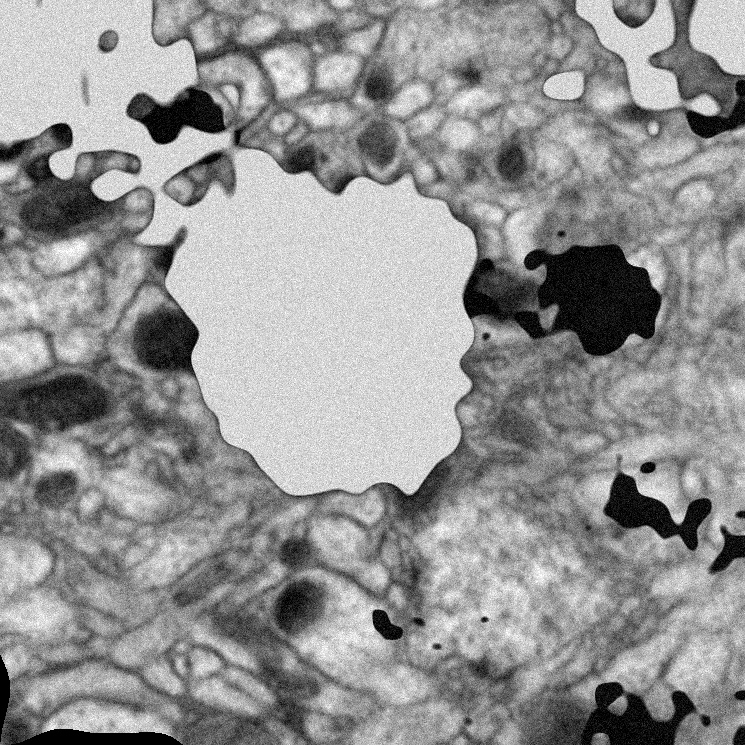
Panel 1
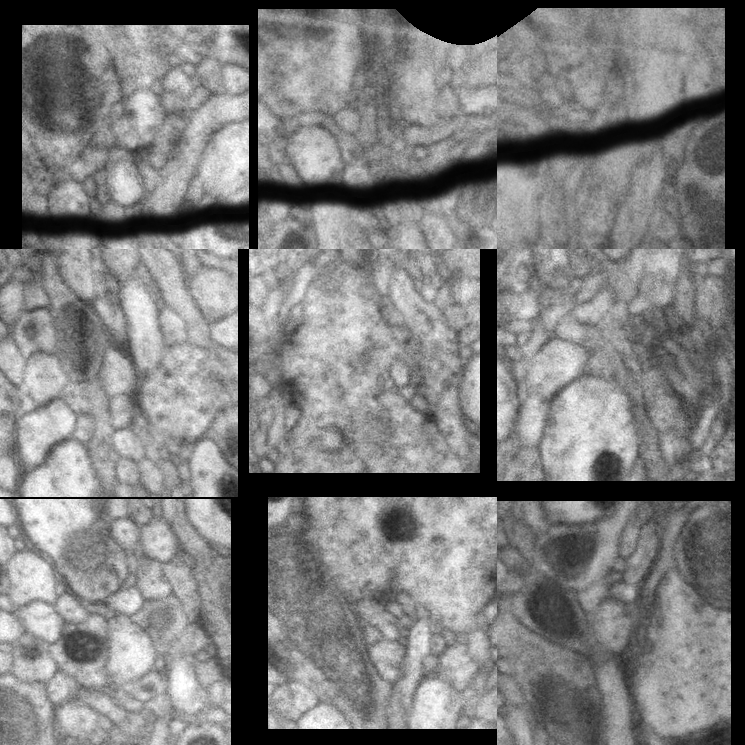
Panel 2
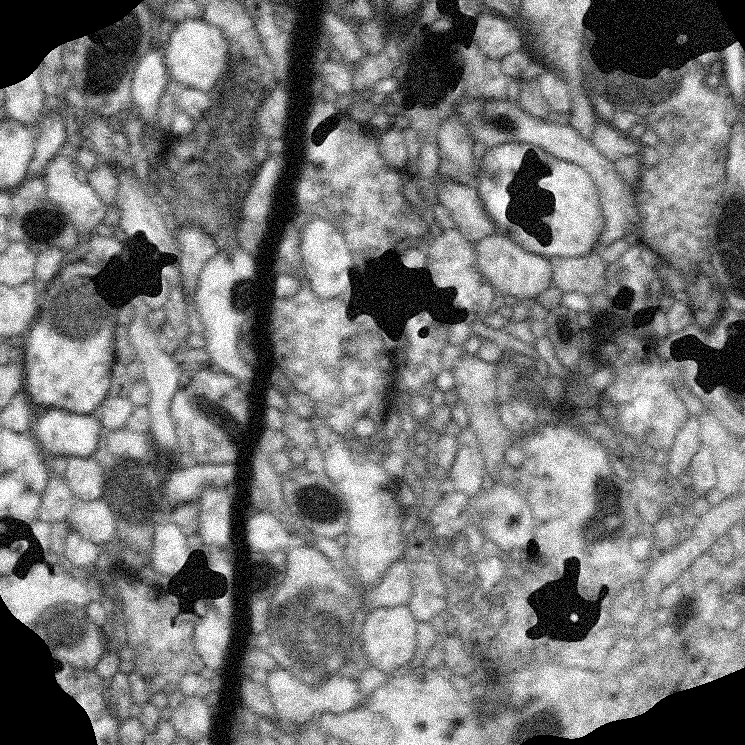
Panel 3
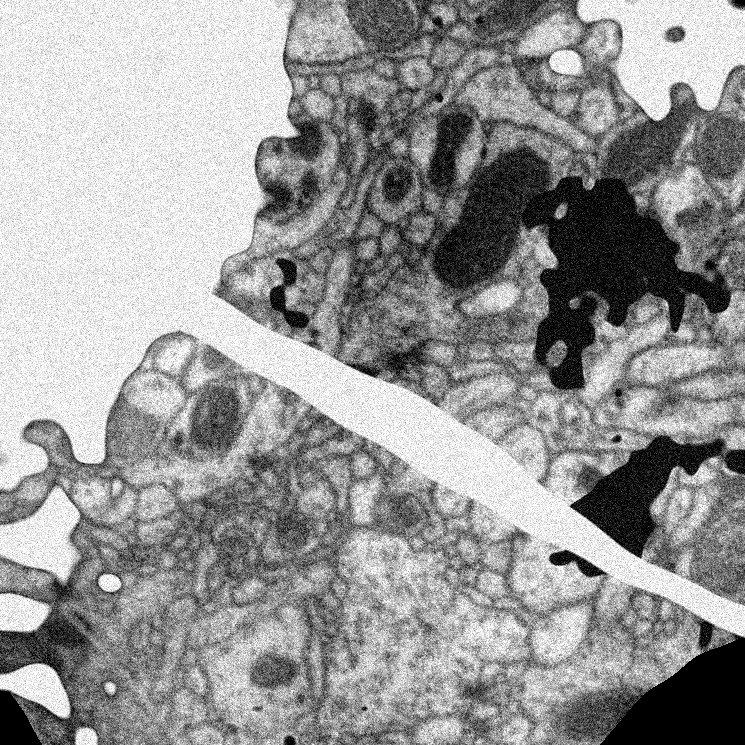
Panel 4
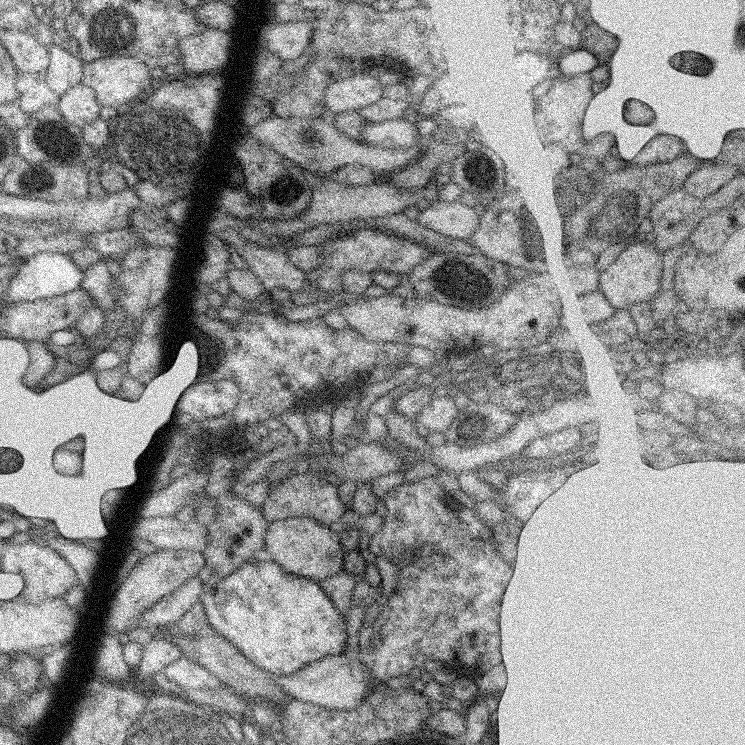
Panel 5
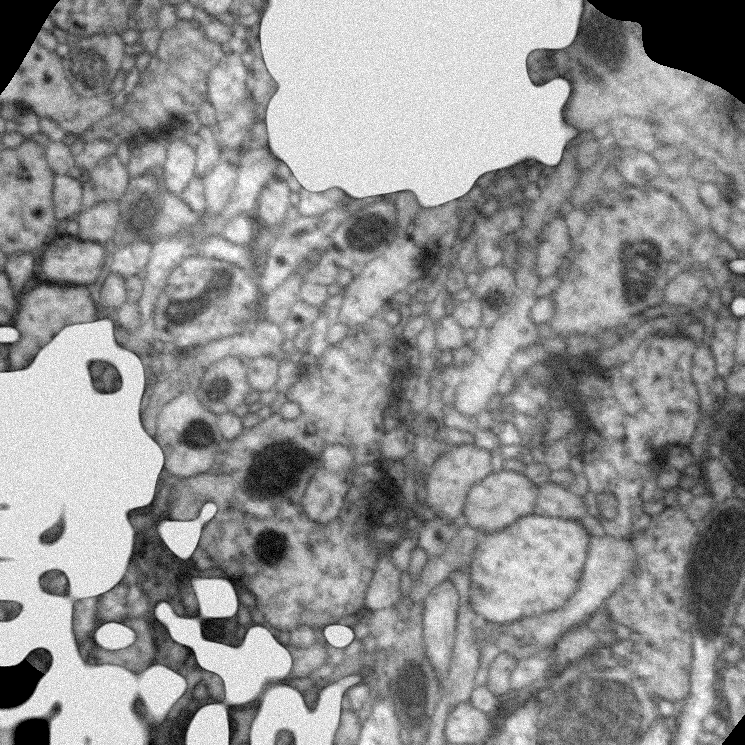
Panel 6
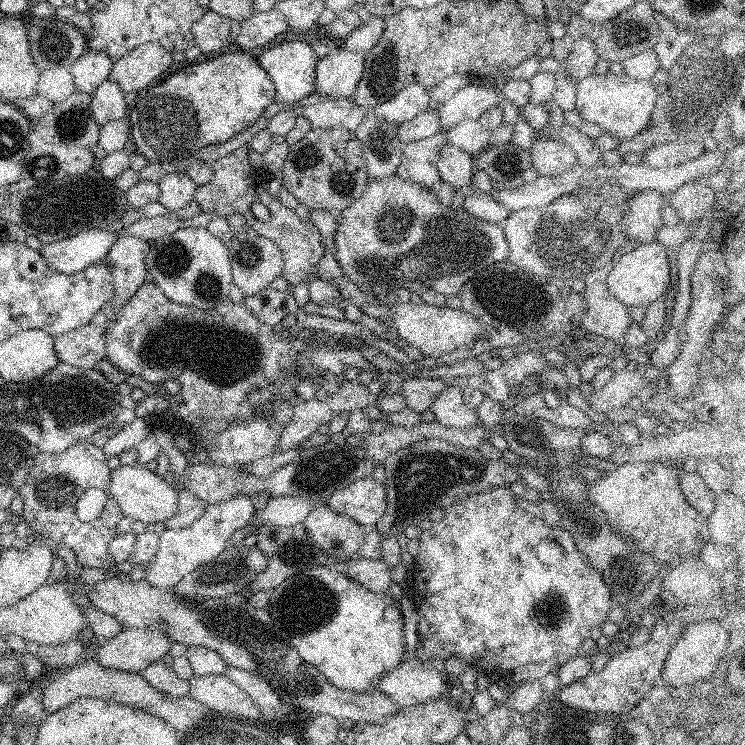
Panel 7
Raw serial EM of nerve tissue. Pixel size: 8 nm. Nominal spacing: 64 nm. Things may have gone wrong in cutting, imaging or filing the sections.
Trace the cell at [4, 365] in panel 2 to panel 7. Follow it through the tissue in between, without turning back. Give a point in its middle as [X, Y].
[301, 13]

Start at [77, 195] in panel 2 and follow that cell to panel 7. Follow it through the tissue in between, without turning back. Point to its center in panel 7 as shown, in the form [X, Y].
[602, 7]

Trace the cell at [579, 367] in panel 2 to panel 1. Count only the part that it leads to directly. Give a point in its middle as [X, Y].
[342, 546]

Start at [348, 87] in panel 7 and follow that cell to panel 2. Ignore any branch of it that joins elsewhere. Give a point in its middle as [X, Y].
[44, 379]

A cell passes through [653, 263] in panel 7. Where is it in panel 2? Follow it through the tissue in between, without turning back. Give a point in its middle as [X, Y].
[313, 153]

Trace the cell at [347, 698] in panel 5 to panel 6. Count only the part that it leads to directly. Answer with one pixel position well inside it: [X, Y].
[610, 561]

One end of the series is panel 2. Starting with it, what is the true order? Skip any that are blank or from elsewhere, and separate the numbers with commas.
2, 3, 6, 5, 4, 1, 7

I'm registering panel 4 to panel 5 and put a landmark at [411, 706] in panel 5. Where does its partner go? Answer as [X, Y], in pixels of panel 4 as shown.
[530, 689]

